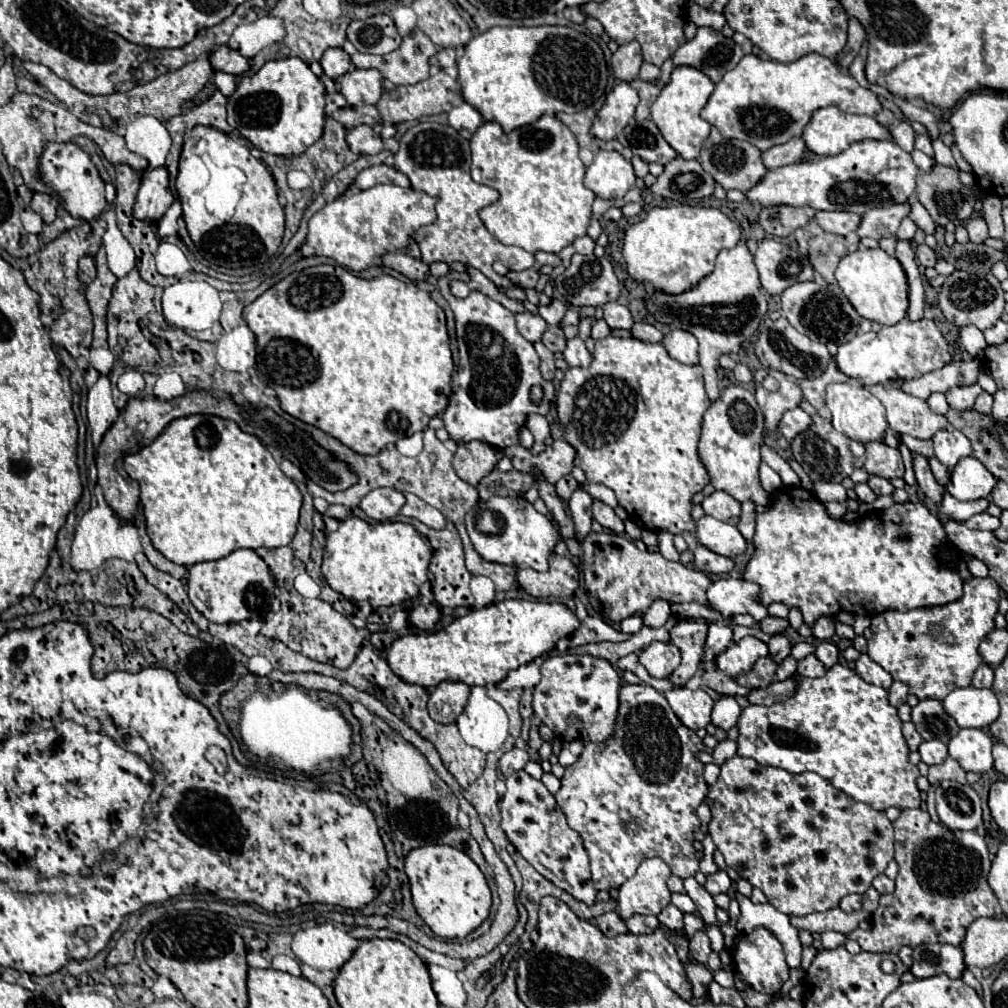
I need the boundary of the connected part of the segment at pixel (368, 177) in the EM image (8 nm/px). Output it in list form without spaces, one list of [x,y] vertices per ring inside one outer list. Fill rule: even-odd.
[[[377,165],[377,167],[367,167],[365,171],[361,171],[355,179],[355,187],[357,189],[369,189],[373,185],[379,183],[393,183],[399,187],[407,187],[409,181],[407,177],[403,177],[403,173],[399,173],[399,169],[395,169],[393,165]]]

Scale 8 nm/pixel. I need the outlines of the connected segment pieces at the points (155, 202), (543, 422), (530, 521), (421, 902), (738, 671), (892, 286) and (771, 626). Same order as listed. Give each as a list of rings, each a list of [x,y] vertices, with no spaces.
[[[155,167],[145,171],[141,177],[141,187],[137,193],[135,217],[157,221],[173,203],[173,195],[169,191],[169,173],[165,167]]]
[[[529,415],[527,427],[529,427],[529,431],[535,437],[535,443],[533,443],[533,447],[529,451],[531,453],[543,453],[543,449],[547,447],[545,445],[545,439],[549,435],[549,423],[547,423],[547,419],[541,417],[541,415]]]
[[[491,497],[489,501],[479,501],[467,515],[467,533],[477,549],[477,553],[491,563],[517,565],[517,569],[531,567],[535,571],[549,569],[549,555],[561,541],[561,533],[551,517],[541,515],[523,497]]]
[[[423,845],[405,859],[413,905],[431,931],[443,939],[463,939],[491,913],[491,889],[477,863],[451,845]]]
[[[743,637],[741,641],[731,643],[723,653],[719,653],[719,657],[715,657],[715,663],[727,675],[739,677],[751,671],[751,665],[755,665],[755,661],[767,653],[767,643],[757,637]]]
[[[857,249],[845,255],[835,271],[837,283],[845,297],[865,319],[881,325],[895,325],[907,317],[907,275],[899,265],[897,257],[887,255],[883,249]]]
[[[765,617],[761,621],[761,629],[769,635],[777,635],[781,631],[785,631],[789,627],[789,619],[781,619],[781,617]]]

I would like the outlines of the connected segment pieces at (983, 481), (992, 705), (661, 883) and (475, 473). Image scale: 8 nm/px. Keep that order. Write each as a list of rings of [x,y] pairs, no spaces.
[[[963,457],[951,471],[949,493],[959,501],[975,501],[987,497],[997,479],[975,457]]]
[[[963,687],[951,691],[943,699],[945,711],[959,727],[989,727],[999,717],[999,701],[991,689]]]
[[[659,857],[643,859],[637,873],[619,887],[619,899],[617,899],[619,907],[617,907],[617,911],[619,911],[621,919],[629,919],[635,913],[639,913],[639,915],[659,915],[671,901],[671,891],[667,887],[669,877],[671,877],[671,869],[663,859],[659,859]]]
[[[471,441],[467,445],[461,445],[455,451],[453,467],[463,481],[477,487],[479,481],[495,469],[499,457],[501,457],[499,449],[495,449],[483,441]]]

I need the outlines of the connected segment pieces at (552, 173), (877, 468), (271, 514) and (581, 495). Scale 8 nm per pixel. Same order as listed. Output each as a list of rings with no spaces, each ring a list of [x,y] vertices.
[[[545,113],[539,121],[519,127],[511,133],[503,133],[497,123],[483,123],[471,137],[471,177],[477,183],[489,185],[501,193],[497,203],[485,207],[479,213],[487,231],[495,235],[503,245],[517,245],[529,253],[561,253],[563,247],[583,237],[591,221],[591,205],[595,201],[595,193],[591,193],[591,189],[587,189],[583,183],[585,165],[577,153],[577,137],[553,113]]]
[[[869,441],[865,443],[867,449],[867,461],[865,461],[865,469],[871,475],[883,477],[883,479],[895,479],[895,477],[903,477],[905,469],[903,469],[903,459],[901,459],[901,451],[895,447],[889,447],[885,441]]]
[[[215,415],[173,419],[151,445],[129,453],[123,459],[123,467],[141,485],[141,503],[151,543],[177,565],[191,567],[201,561],[215,561],[241,547],[283,547],[295,535],[303,501],[301,491],[281,473],[267,447],[251,433],[243,433],[235,421]]]
[[[579,485],[573,493],[573,497],[569,499],[571,517],[573,517],[575,529],[577,529],[577,535],[575,535],[577,541],[583,541],[587,537],[587,533],[591,531],[591,521],[593,521],[591,505],[593,505],[593,497],[583,489],[583,485]]]

